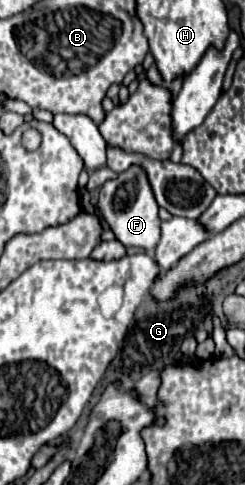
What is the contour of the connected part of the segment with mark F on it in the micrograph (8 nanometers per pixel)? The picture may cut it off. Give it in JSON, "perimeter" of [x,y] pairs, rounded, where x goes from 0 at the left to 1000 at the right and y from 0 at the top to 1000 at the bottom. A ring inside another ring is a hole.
{"perimeter":[[[535,342],[527,351],[494,355],[469,371],[429,375],[404,396],[396,429],[404,429],[412,454],[453,470],[453,478],[469,482],[469,495],[486,495],[510,511],[551,507],[616,520],[641,507],[649,482],[657,482],[657,454],[641,445],[649,425],[624,408],[600,363],[567,342]]]}

